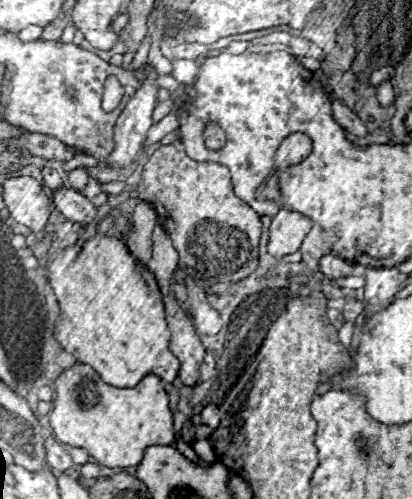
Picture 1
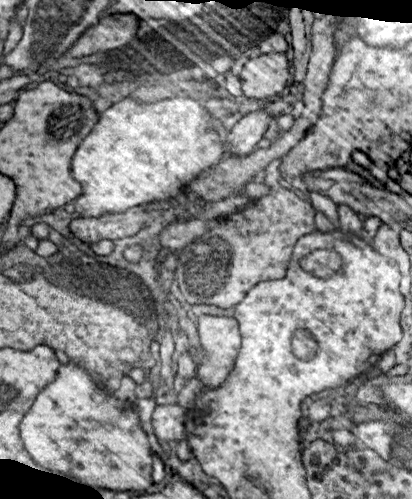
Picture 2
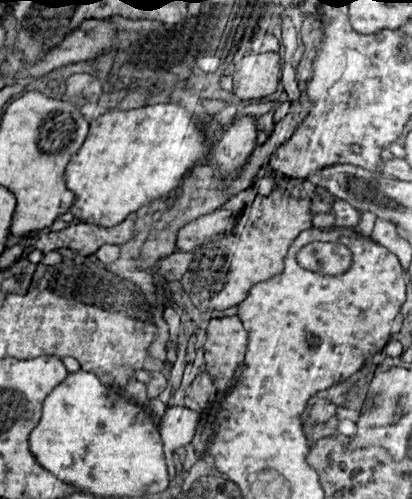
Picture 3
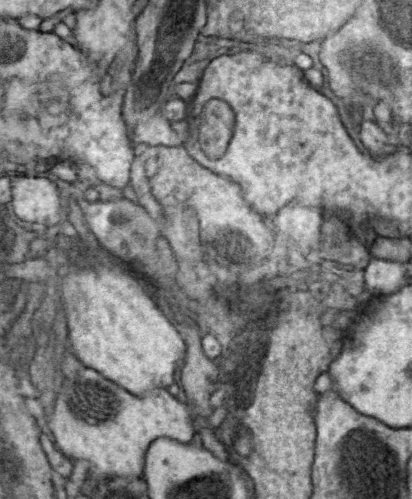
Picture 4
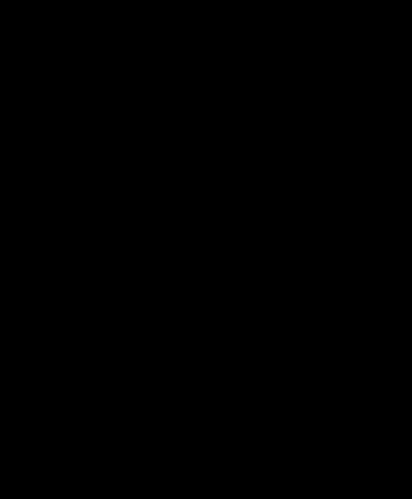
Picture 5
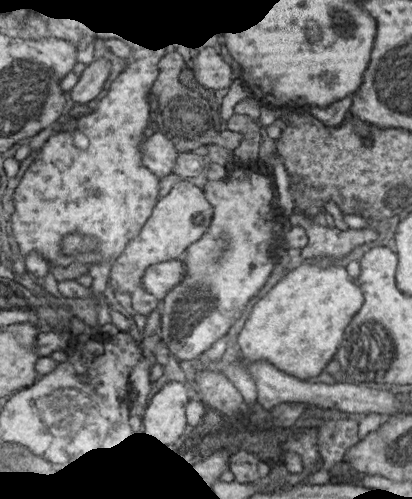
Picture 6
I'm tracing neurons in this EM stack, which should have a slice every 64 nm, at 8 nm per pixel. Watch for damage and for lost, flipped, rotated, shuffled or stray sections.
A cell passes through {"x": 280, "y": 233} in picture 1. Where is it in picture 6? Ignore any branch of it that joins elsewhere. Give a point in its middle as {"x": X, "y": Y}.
{"x": 159, "y": 152}

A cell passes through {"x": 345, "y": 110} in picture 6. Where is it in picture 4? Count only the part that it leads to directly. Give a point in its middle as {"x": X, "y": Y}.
{"x": 324, "y": 384}

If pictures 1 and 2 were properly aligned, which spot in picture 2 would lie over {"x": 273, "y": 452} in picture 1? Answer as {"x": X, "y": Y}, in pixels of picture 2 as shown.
{"x": 0, "y": 306}

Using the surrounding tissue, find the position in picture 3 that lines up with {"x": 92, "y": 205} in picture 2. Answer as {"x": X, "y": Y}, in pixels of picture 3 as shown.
{"x": 89, "y": 212}

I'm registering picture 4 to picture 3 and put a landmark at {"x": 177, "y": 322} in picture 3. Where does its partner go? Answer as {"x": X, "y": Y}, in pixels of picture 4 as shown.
{"x": 278, "y": 279}

